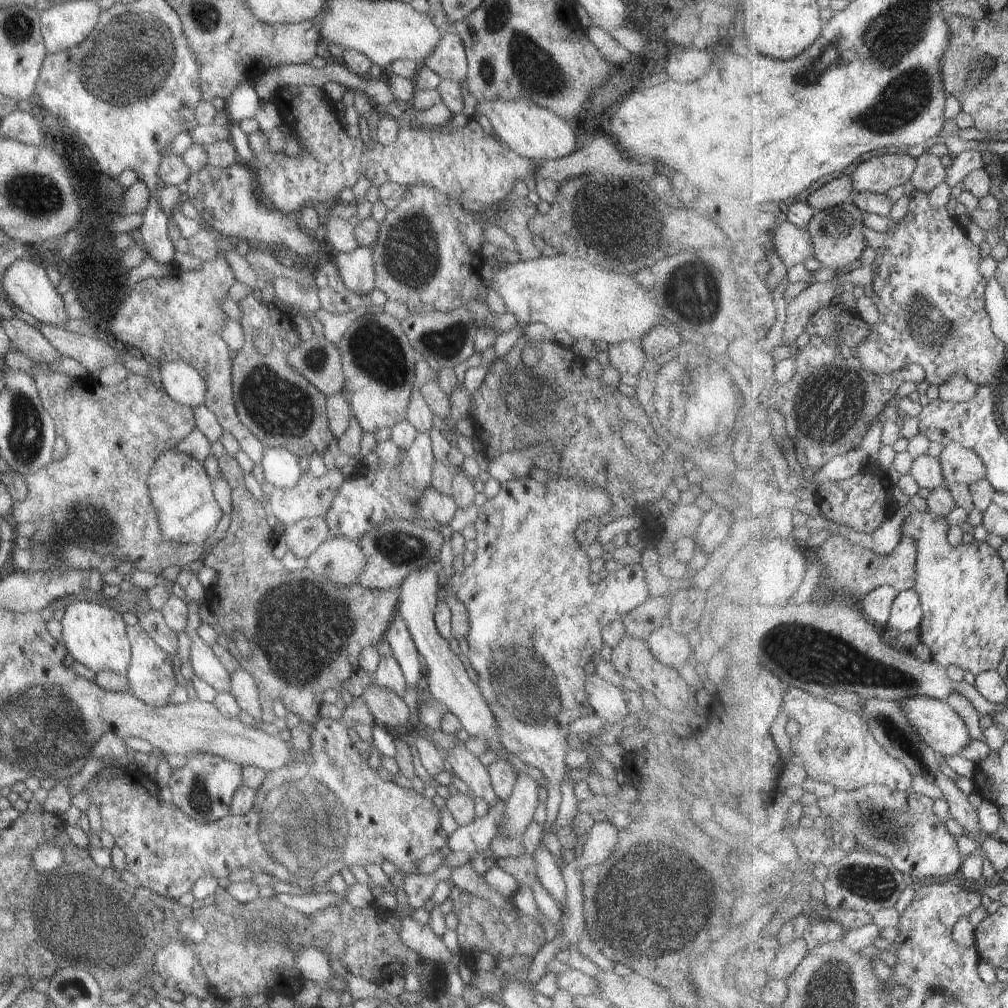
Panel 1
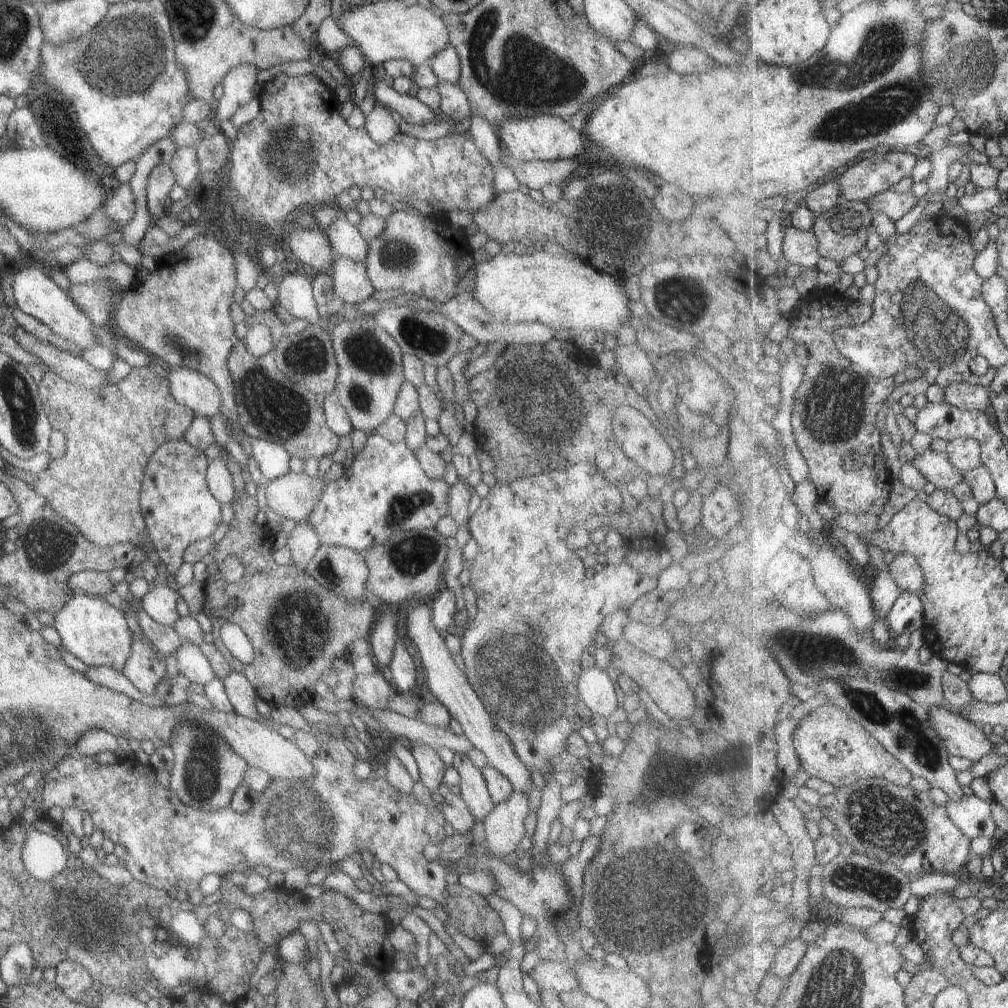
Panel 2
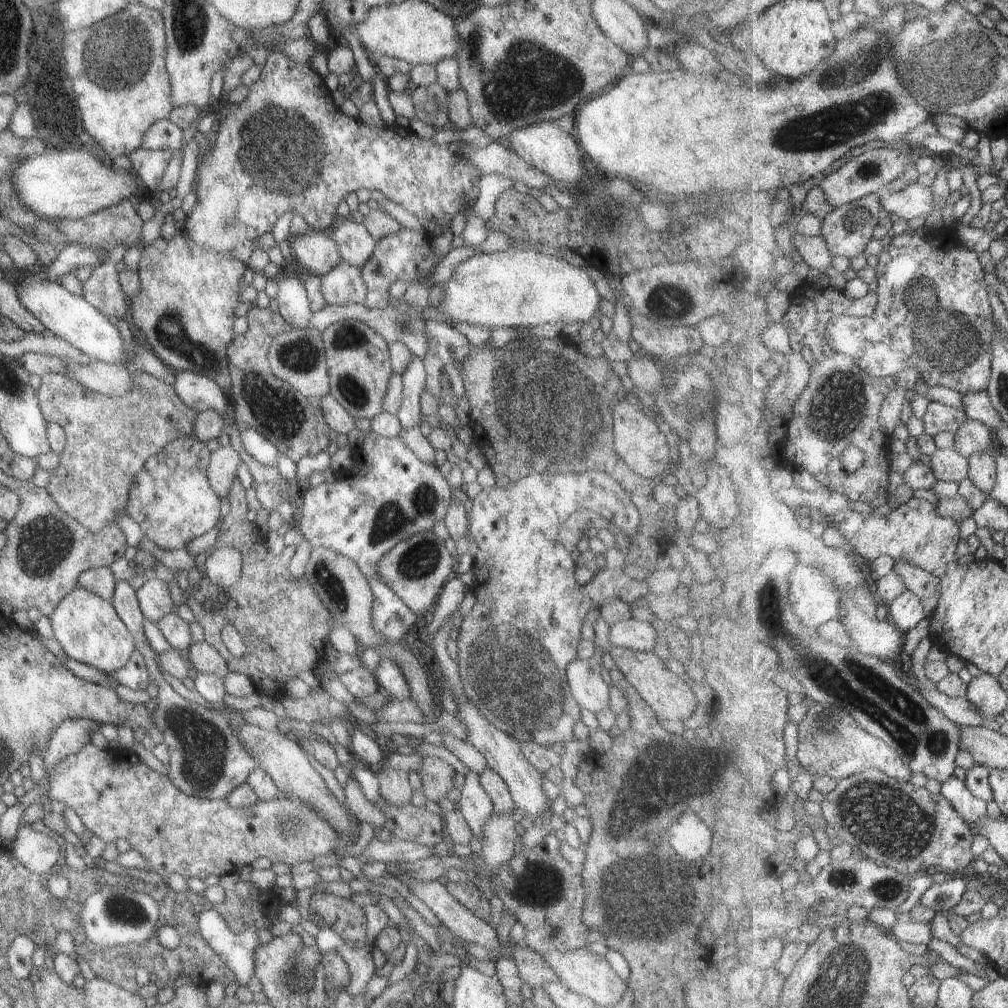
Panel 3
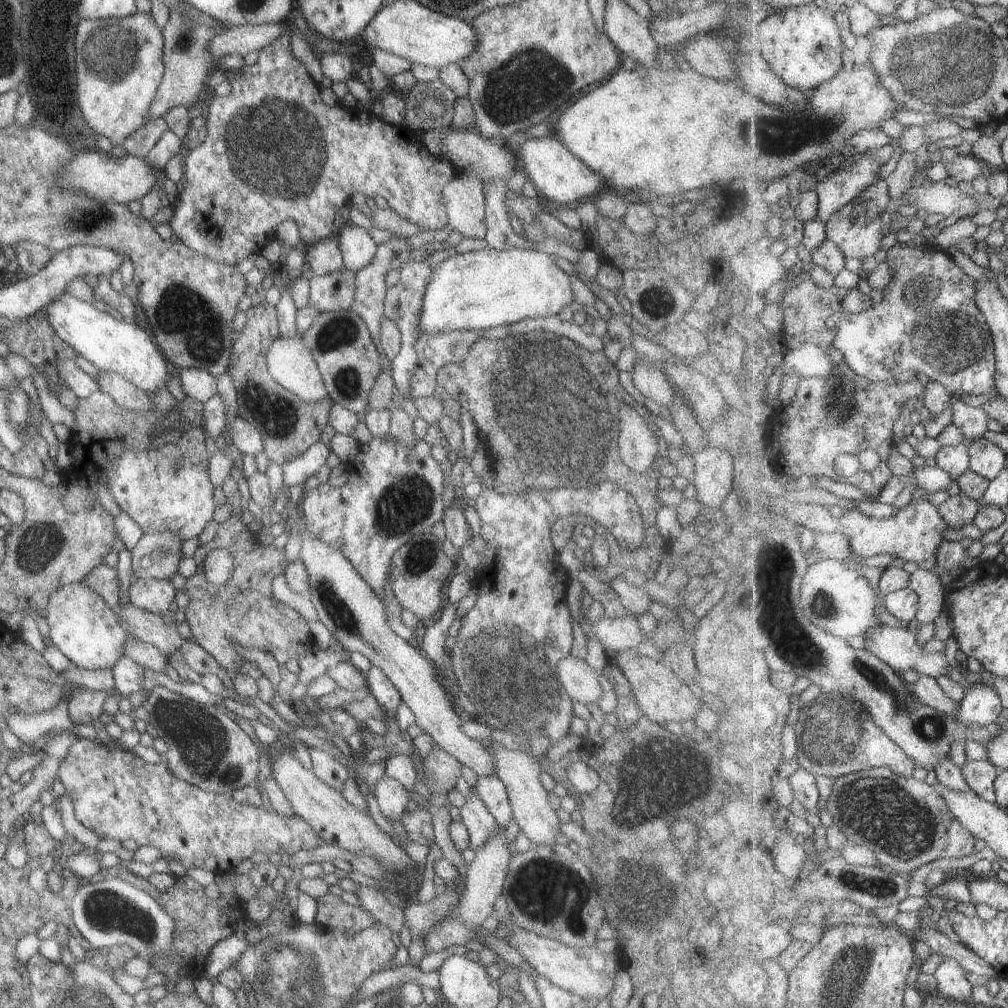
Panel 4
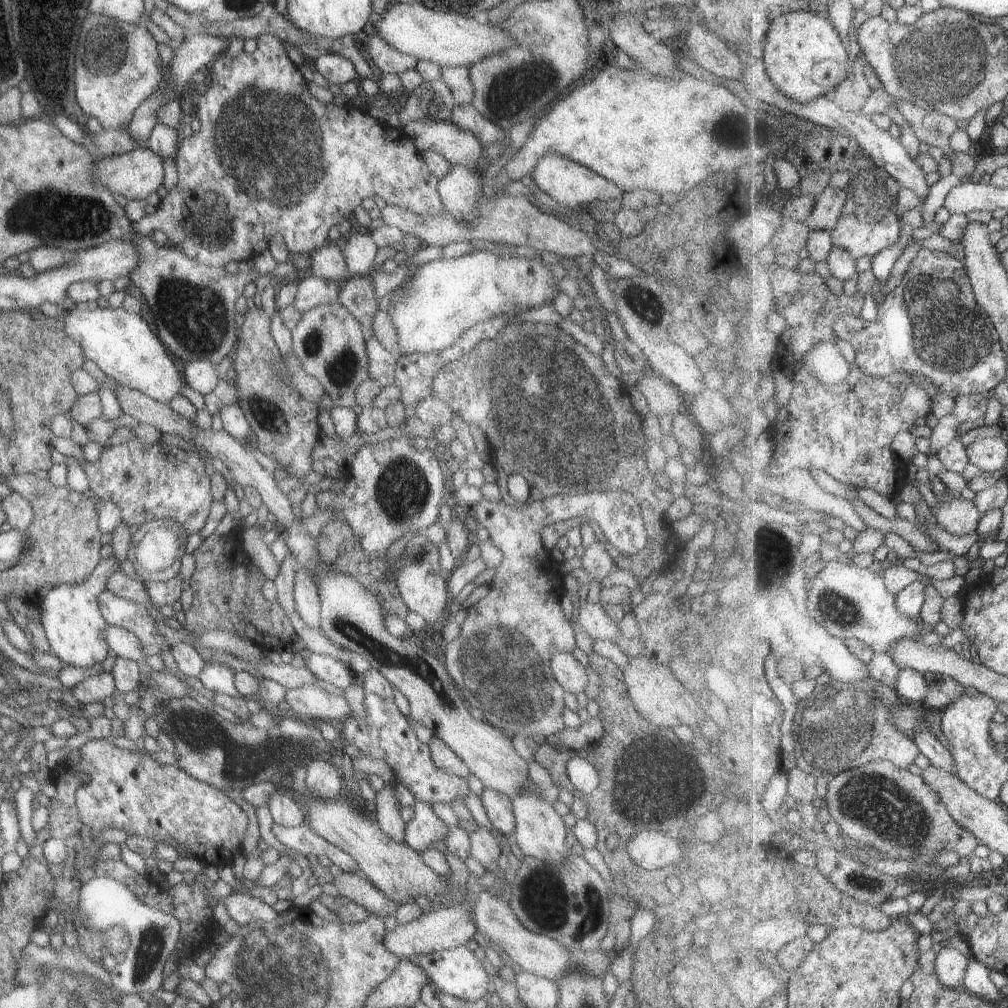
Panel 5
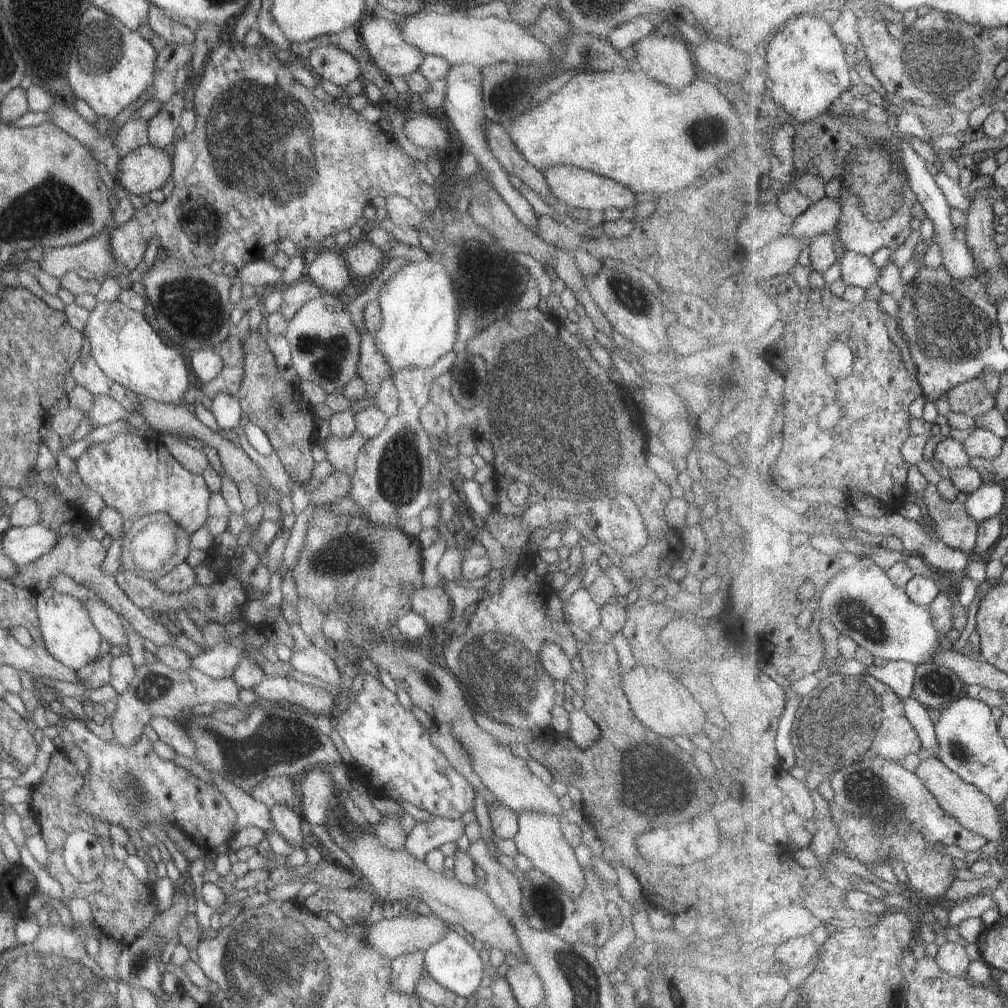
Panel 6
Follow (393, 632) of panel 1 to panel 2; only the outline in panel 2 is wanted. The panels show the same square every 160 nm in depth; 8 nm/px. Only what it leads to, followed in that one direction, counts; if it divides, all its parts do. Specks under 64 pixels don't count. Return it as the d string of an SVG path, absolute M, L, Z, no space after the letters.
M401 639L394 642L391 660L387 665L389 676L393 678L393 686L396 692L408 691L413 692L415 683L415 664L412 657L407 653L405 644Z

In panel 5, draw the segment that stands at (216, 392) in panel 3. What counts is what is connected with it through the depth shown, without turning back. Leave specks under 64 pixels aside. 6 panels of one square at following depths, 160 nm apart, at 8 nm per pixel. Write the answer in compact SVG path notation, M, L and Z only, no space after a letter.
M195 358L191 362L187 362L181 372L183 372L181 378L184 387L201 395L207 394L217 386L216 365L211 364L209 360Z

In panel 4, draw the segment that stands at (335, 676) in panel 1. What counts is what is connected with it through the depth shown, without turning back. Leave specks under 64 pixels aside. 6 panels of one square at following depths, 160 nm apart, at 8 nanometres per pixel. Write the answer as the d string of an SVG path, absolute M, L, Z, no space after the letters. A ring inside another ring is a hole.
M228 476L220 486L223 494L232 501L229 517L218 524L216 536L208 543L197 547L192 559L197 570L185 579L182 592L188 602L183 609L192 639L203 650L215 659L229 674L239 672L242 658L233 648L235 641L243 649L257 649L268 652L278 665L284 665L289 658L297 660L299 657L311 654L316 650L315 642L309 633L308 622L302 618L289 619L277 611L271 600L270 582L274 576L281 574L288 562L284 552L271 545L263 546L255 541L255 535L241 523L239 516L242 508L237 504L239 491L236 479ZM227 548L232 550L233 564L231 578L226 584L212 585L206 581L201 570L202 560L211 549Z

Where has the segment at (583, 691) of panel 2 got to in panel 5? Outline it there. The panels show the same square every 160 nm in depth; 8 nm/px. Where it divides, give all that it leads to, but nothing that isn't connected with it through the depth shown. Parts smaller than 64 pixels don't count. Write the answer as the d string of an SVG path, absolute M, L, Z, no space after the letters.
M557 652L549 657L549 666L553 678L564 691L574 695L583 692L589 682L582 666L571 653Z

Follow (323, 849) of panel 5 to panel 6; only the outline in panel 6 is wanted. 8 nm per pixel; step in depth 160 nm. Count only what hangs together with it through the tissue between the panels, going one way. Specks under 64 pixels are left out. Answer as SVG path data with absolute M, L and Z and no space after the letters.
M207 772L212 778L213 786L225 797L229 806L234 810L236 817L232 834L249 825L261 829L264 833L268 829L274 830L268 807L253 800L247 793L244 793L231 782L222 779L216 773Z

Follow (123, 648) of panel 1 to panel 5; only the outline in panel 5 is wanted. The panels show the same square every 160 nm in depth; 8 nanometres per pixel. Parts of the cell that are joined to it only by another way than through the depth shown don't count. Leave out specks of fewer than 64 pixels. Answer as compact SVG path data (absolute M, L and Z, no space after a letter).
M110 554L105 559L101 558L89 577L81 584L57 586L49 590L37 604L48 652L61 663L73 667L89 667L100 664L108 657L109 648L103 634L106 623L97 608L97 596L105 589L107 578L120 568L119 565L115 554Z

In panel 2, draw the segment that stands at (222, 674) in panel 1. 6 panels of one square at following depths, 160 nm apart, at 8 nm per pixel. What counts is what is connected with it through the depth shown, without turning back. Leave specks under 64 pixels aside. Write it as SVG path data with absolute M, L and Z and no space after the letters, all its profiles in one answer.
M180 643L173 654L176 658L178 672L183 674L189 682L197 682L197 684L204 685L215 677L209 662L201 654L198 645Z

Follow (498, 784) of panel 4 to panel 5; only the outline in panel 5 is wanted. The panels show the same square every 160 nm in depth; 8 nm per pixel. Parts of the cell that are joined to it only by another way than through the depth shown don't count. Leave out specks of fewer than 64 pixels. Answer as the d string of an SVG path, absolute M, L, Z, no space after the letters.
M485 790L481 792L480 802L491 826L503 837L511 837L514 828L514 817L510 798L505 794Z

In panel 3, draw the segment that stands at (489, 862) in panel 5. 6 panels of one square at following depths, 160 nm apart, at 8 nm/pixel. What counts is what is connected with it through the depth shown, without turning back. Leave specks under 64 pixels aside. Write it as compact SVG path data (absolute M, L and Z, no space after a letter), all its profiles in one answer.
M467 770L463 775L459 801L455 808L459 809L473 836L480 838L485 819L492 813L493 805L478 781L478 774Z

